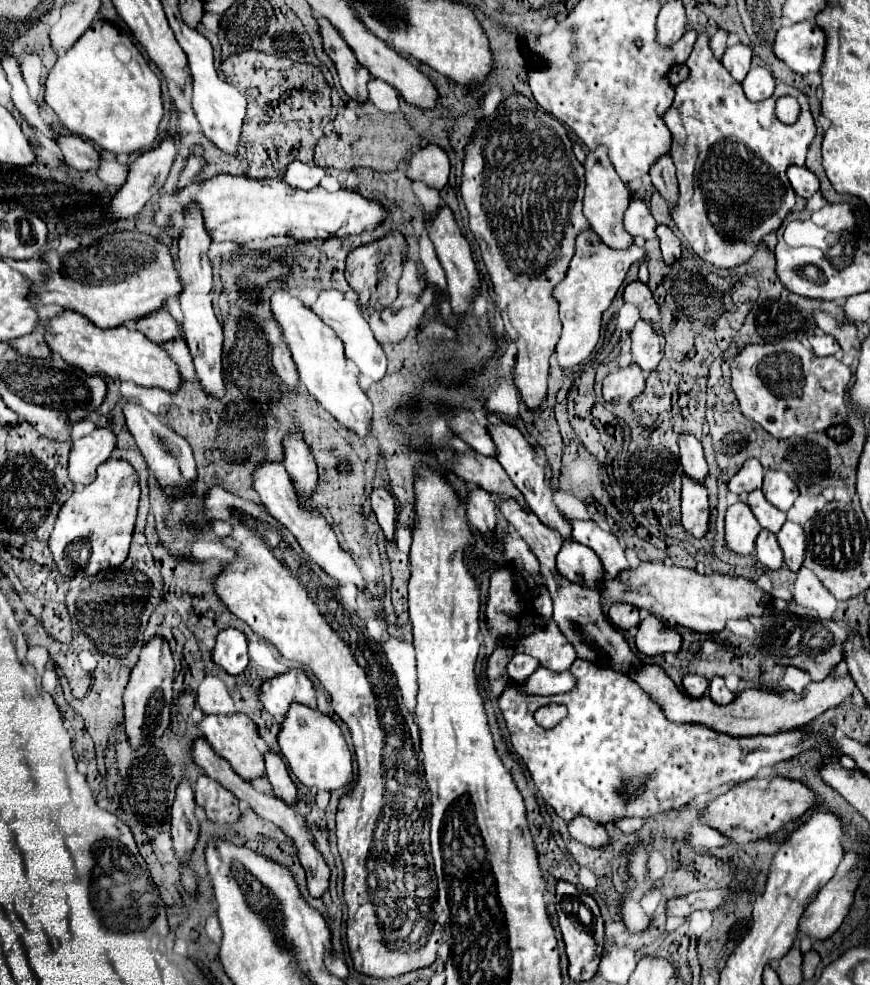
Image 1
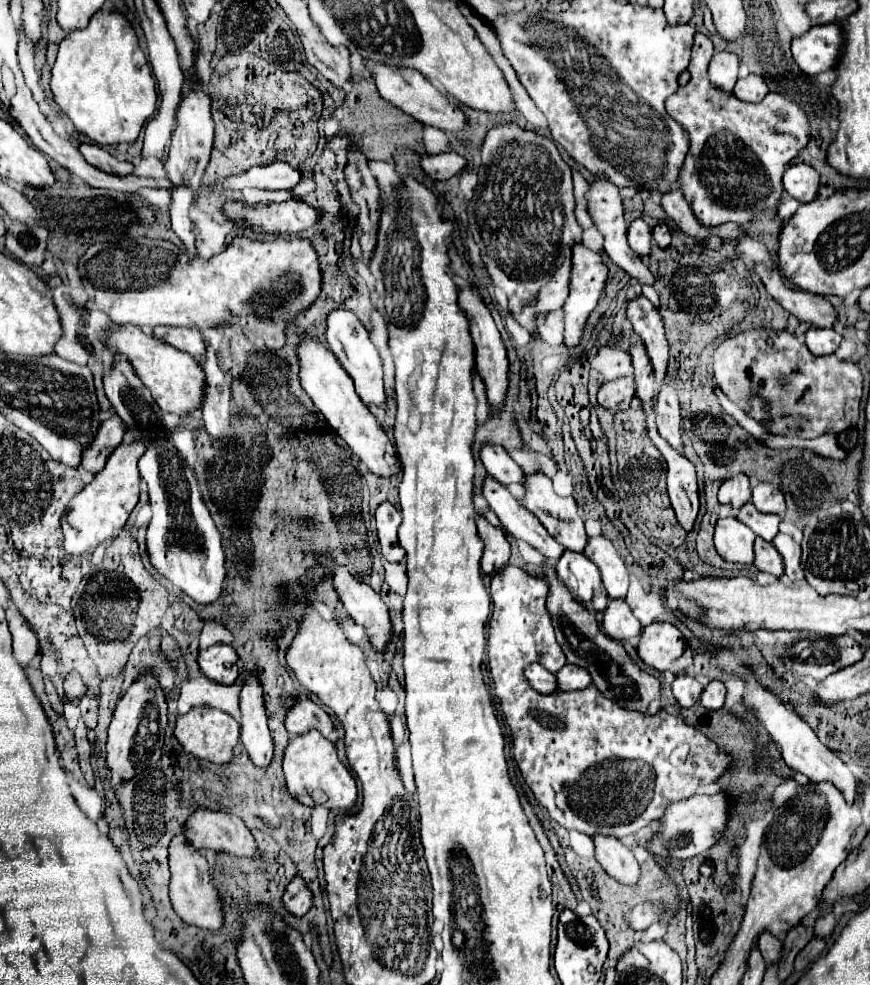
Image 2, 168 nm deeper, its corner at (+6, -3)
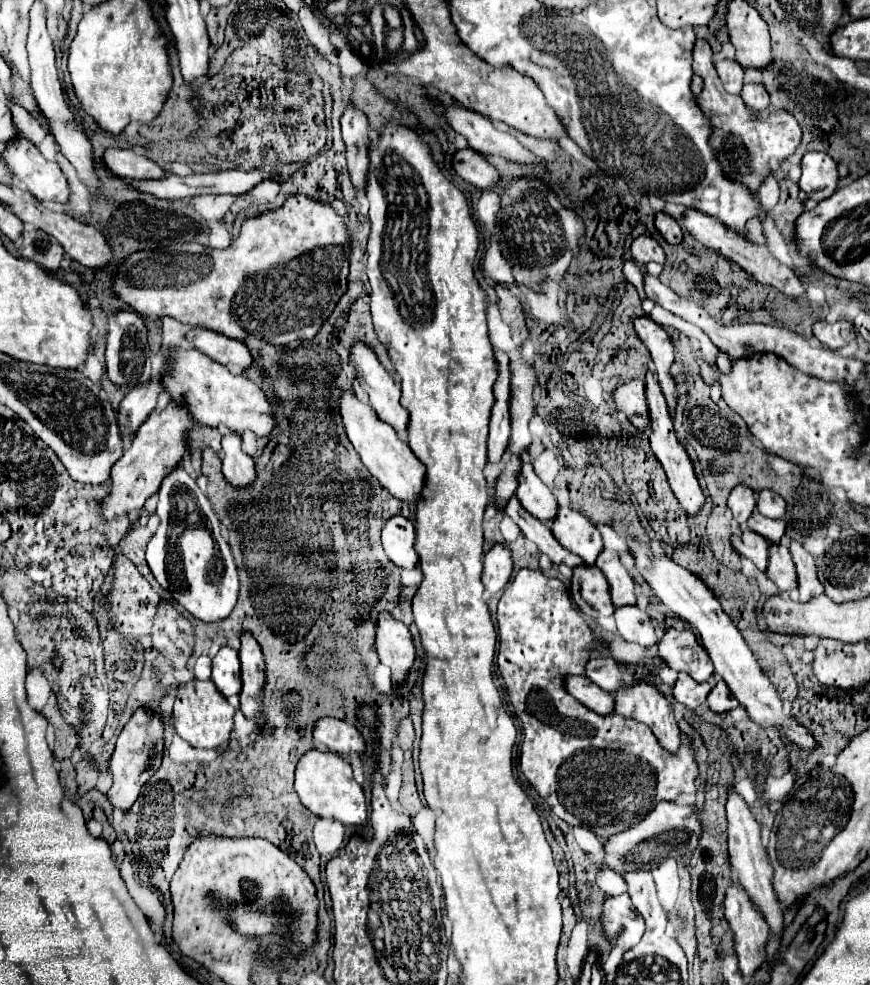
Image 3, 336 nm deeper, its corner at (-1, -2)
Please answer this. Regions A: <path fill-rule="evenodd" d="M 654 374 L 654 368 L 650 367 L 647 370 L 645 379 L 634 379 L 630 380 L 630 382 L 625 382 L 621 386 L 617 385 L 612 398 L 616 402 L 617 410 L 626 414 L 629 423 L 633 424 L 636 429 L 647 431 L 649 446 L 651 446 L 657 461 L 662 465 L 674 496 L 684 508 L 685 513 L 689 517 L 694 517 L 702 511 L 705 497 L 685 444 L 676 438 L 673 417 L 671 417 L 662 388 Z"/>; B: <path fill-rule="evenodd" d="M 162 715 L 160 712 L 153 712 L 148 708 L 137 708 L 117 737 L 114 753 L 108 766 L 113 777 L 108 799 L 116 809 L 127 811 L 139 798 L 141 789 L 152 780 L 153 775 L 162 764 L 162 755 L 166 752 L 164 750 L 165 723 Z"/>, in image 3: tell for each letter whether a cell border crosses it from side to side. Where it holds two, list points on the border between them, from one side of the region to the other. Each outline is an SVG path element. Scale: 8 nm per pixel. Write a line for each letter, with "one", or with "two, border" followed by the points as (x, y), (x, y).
A: two, border (645, 379), (644, 392), (649, 419), (646, 429)
B: one

